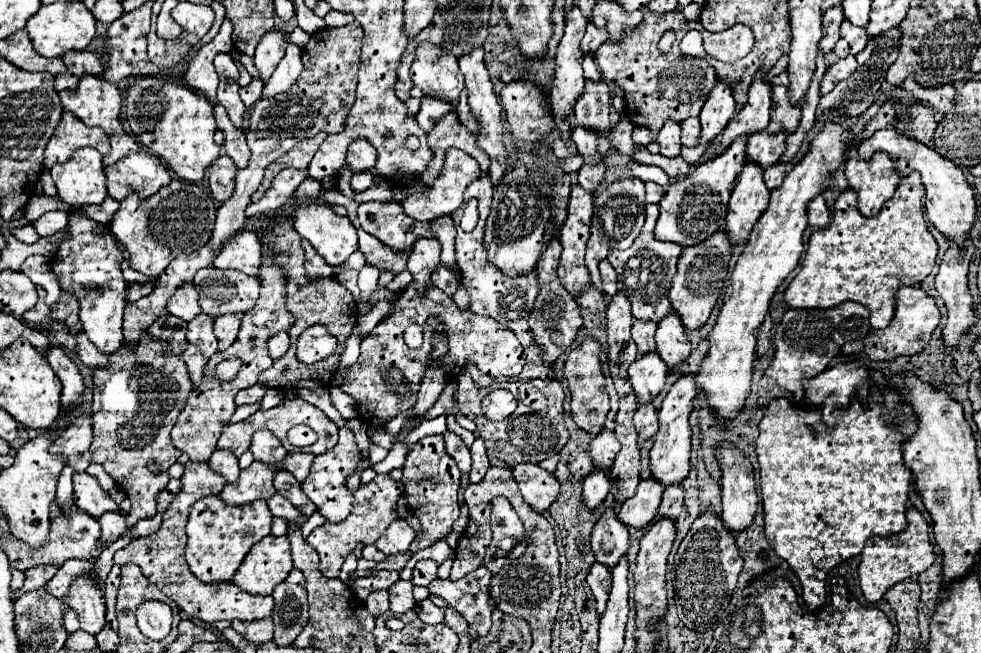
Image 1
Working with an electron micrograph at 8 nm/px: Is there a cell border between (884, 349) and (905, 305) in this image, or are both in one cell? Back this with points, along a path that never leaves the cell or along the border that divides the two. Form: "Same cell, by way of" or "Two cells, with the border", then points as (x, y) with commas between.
Same cell, by way of (904, 329)

